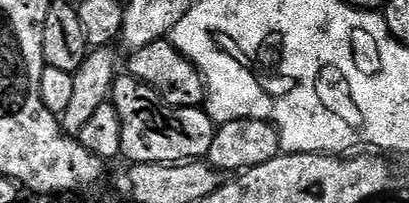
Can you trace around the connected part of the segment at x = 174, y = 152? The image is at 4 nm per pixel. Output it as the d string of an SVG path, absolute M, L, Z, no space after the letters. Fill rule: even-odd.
M128 73L118 74L113 83L111 102L123 125L121 155L129 163L184 163L201 161L208 156L215 124L201 107L172 107L148 87Z

